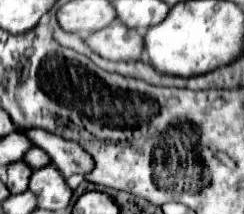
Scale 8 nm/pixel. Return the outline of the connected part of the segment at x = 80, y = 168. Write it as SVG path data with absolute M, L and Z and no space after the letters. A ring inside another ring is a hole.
M32 128L32 130L26 130L26 136L38 146L42 148L46 154L50 154L54 166L66 176L74 176L74 174L80 174L80 176L86 176L94 170L94 160L92 156L88 156L88 152L72 142L72 140L66 140L62 136L56 136L52 132L46 132L46 130L40 130L40 128Z

